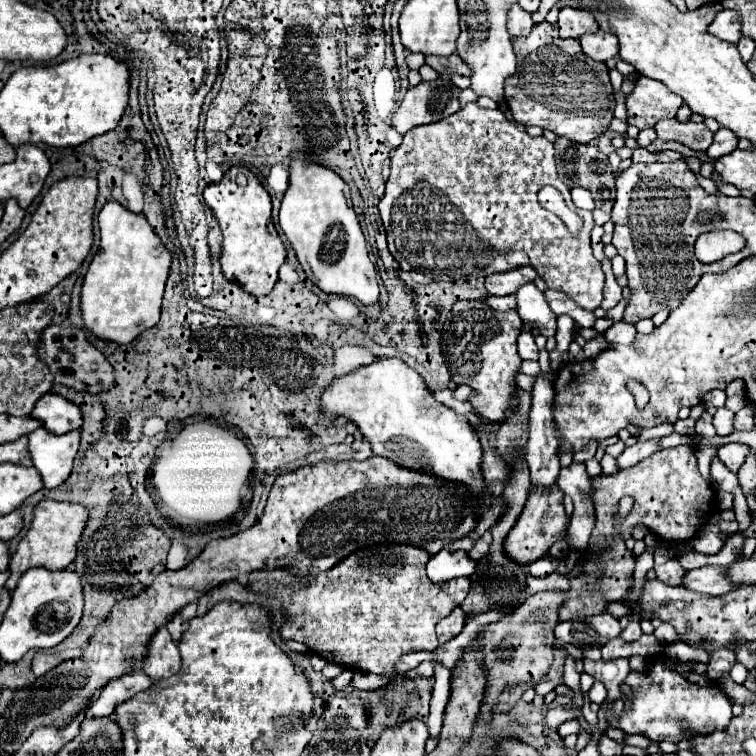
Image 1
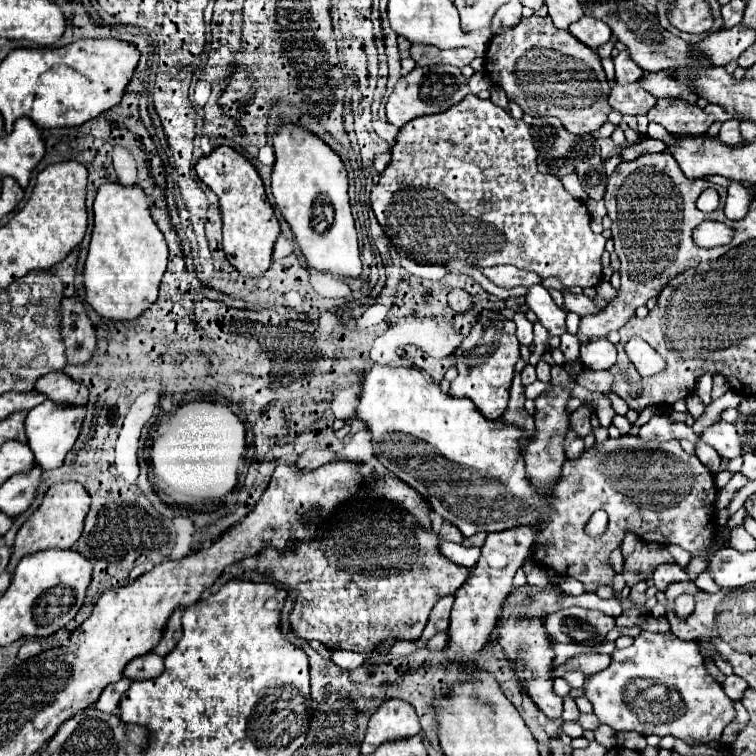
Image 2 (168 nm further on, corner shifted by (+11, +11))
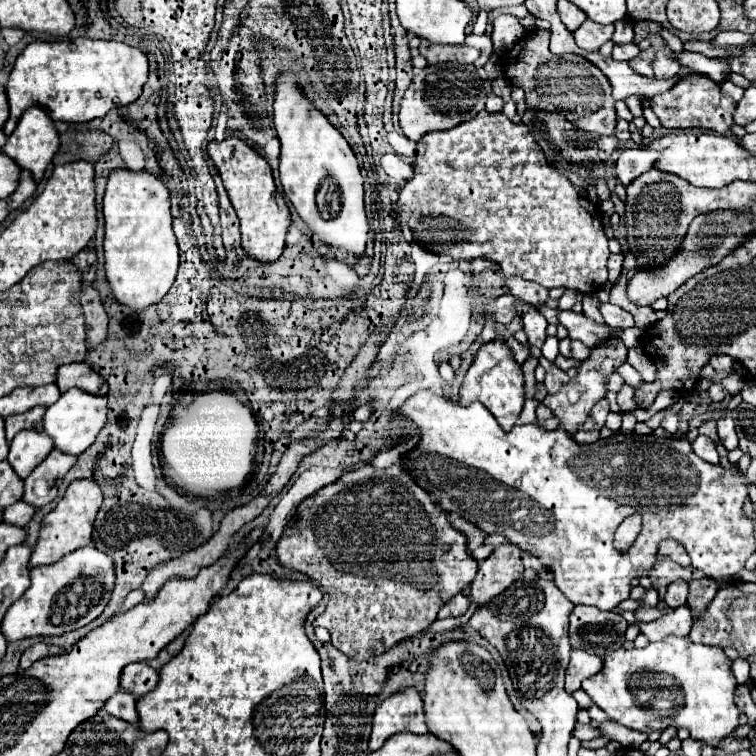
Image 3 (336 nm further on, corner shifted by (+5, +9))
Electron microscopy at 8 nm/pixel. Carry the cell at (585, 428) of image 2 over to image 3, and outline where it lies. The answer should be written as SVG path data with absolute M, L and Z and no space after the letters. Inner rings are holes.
M603 398L603 400L599 400L599 402L593 406L593 410L591 410L591 418L593 418L599 426L603 426L607 414L609 414L609 402Z

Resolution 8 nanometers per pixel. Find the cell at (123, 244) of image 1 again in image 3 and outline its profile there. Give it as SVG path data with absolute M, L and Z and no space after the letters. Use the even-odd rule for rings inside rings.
M117 168L109 174L109 180L107 180L107 190L103 198L103 214L105 214L105 244L103 244L105 272L115 298L133 310L143 310L151 304L161 302L163 296L169 292L169 288L173 286L177 276L177 266L179 266L179 248L177 248L177 238L171 226L173 216L171 216L169 188L147 170L133 172L127 168Z

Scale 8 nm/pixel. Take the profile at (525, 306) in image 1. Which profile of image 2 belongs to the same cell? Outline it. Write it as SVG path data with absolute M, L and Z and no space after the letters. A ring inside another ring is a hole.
M541 284L527 288L525 304L537 314L539 322L549 330L551 336L561 336L565 332L565 312L553 302L549 292Z

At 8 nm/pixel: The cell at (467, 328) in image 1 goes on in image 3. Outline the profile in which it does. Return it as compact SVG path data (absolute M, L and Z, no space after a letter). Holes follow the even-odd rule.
M487 342L481 346L475 362L471 364L463 386L461 386L461 406L469 406L473 402L481 402L499 422L499 426L509 432L523 410L525 392L523 392L523 374L521 366L513 360L511 350L503 342Z

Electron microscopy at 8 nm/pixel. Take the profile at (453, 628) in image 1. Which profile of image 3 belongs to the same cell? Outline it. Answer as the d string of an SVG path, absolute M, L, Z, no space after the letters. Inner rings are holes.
M457 594L457 596L453 596L453 598L439 610L439 618L443 620L443 618L449 618L449 616L453 616L453 618L463 616L463 614L467 612L467 608L469 608L469 598L463 596L463 594Z

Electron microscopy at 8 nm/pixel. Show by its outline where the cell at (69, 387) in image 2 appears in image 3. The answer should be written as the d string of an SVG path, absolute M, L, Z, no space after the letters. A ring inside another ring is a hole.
M87 362L61 366L59 374L57 374L57 386L61 392L67 392L69 388L81 388L81 390L87 390L87 392L99 394L99 396L105 396L109 390L109 386L101 378L101 374L95 372Z

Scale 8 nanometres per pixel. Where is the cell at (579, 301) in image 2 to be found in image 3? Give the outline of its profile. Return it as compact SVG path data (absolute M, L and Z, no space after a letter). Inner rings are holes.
M611 302L601 304L599 310L601 310L601 316L603 316L605 324L611 326L611 328L619 328L619 330L623 330L623 328L635 326L633 316L631 316L627 310L623 310L623 308L619 308L619 306L613 306Z

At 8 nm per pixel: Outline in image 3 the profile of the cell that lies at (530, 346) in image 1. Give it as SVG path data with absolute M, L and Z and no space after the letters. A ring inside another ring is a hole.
M529 310L527 314L523 314L523 330L527 332L531 346L537 346L537 348L543 346L543 342L547 338L547 334L545 334L547 326L549 324L539 310Z

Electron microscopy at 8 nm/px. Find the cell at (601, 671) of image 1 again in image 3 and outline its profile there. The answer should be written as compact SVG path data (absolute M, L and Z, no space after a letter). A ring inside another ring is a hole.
M573 650L567 676L565 676L565 690L573 694L575 690L581 688L581 682L585 678L591 678L601 668L603 668L603 660L597 654L589 654L585 650Z

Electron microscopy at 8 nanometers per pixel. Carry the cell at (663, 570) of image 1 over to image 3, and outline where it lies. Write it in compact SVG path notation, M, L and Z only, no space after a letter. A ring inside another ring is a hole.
M673 582L673 584L667 588L667 594L665 594L665 604L667 604L669 608L679 608L679 606L685 606L687 594L689 594L689 586L687 586L687 582Z

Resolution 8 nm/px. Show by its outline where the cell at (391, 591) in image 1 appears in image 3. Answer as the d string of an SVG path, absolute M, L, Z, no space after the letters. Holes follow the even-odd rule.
M365 464L353 472L347 472L343 474L337 482L333 484L327 484L323 486L321 490L317 490L313 496L309 496L307 500L303 500L297 508L297 516L295 520L291 520L287 526L285 526L285 532L277 544L277 556L279 556L279 562L281 566L285 568L291 568L291 570L297 570L301 574L305 574L307 578L311 578L313 582L317 582L323 590L327 590L327 584L325 584L325 574L337 574L339 576L339 582L333 580L333 588L327 590L327 594L331 596L329 598L329 604L327 604L327 612L323 612L315 622L313 626L325 626L331 634L331 642L333 646L343 652L345 656L353 658L353 660L367 660L367 658L373 658L373 656L379 656L383 652L387 652L389 648L393 648L397 642L401 640L407 640L423 630L427 630L433 622L435 622L435 614L439 612L439 608L451 600L455 594L459 594L467 584L473 582L475 574L477 574L477 560L471 556L471 552L467 550L467 538L465 534L461 534L459 530L455 530L449 520L447 520L447 514L441 512L441 508L431 500L431 496L413 480L411 474L407 474L407 470L403 466L391 466L387 470L379 470L375 468L373 464Z

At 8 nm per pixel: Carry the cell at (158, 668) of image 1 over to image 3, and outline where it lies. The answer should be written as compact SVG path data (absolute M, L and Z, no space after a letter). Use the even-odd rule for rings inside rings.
M137 662L137 664L129 664L123 668L119 686L123 692L131 692L137 698L141 698L147 692L151 692L157 686L157 682L159 682L157 672L145 662Z

